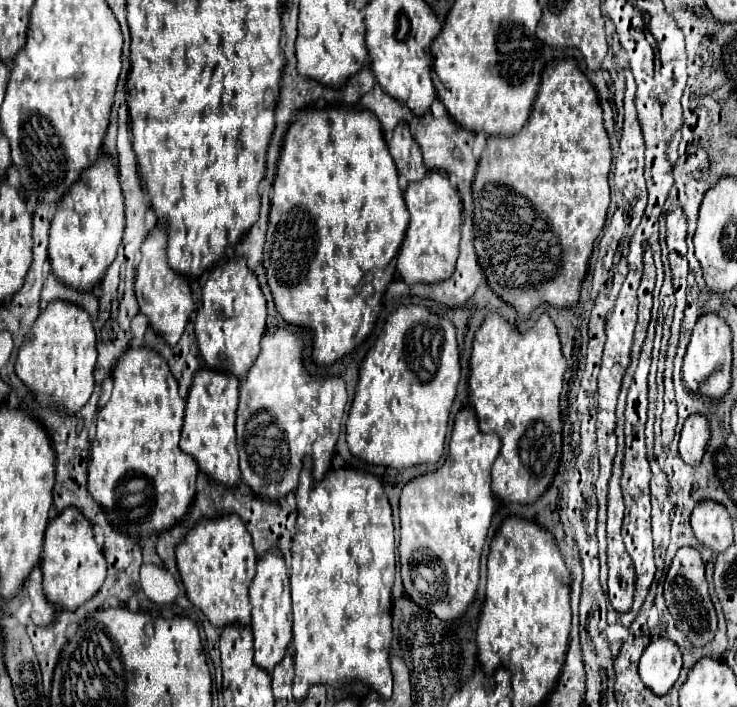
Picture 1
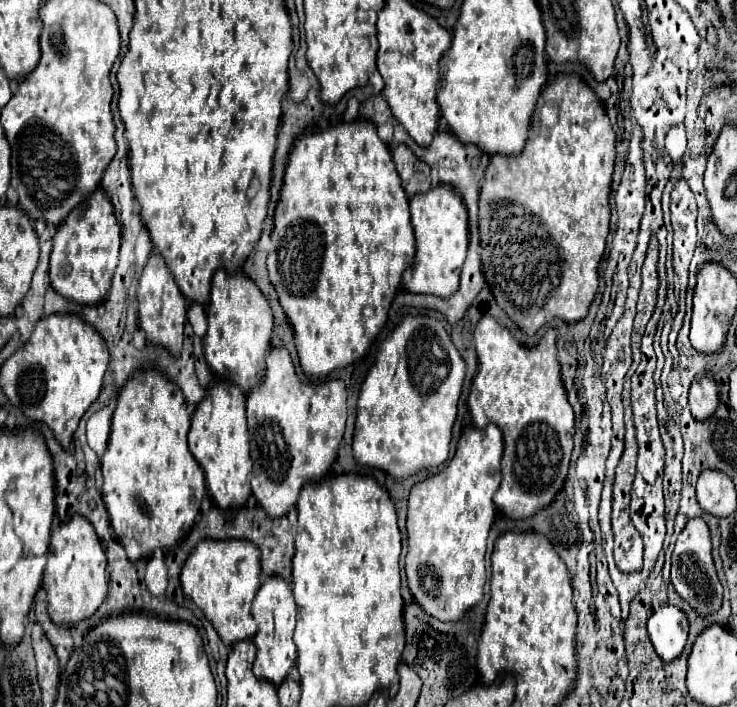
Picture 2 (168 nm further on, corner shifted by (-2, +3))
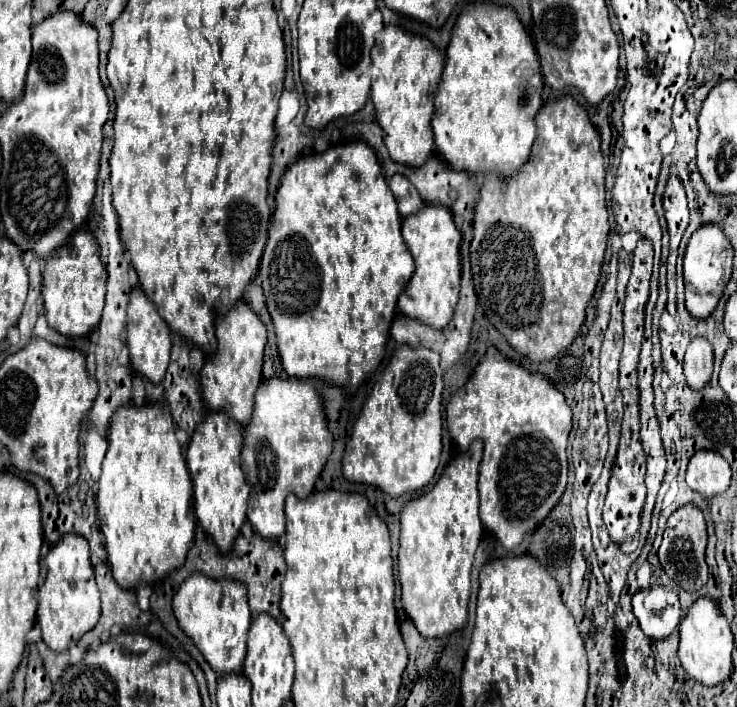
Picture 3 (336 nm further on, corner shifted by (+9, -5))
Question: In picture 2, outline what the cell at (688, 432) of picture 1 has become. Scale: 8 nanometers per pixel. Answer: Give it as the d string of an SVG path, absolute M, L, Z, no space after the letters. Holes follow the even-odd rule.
M699 374L689 388L689 410L697 422L707 422L719 406L719 390L711 374Z

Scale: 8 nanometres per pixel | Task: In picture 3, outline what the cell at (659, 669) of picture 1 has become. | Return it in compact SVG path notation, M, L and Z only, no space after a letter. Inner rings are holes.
M648 586L632 596L632 612L648 638L666 638L680 624L678 592L668 586Z

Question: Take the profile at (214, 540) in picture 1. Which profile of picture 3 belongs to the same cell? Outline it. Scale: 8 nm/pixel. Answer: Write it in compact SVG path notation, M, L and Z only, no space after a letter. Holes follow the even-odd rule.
M192 574L190 578L186 578L180 584L180 590L174 596L172 608L174 608L180 630L196 644L196 648L202 652L204 660L210 664L210 668L218 676L228 674L228 672L242 674L242 666L244 666L244 658L246 658L246 634L252 624L252 616L250 616L250 608L248 608L248 592L246 592L244 584L240 584L236 580L212 580L212 578L206 578L204 574Z

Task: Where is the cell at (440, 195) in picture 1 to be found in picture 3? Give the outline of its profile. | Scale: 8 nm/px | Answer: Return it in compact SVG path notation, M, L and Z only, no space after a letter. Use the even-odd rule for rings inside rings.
M424 206L420 212L402 220L402 236L416 260L414 276L408 288L400 294L400 314L424 322L436 330L442 330L454 316L460 294L460 240L462 234L454 224L454 218L444 206Z

